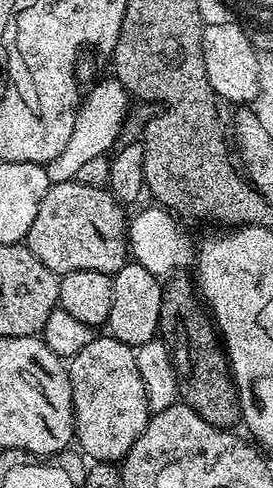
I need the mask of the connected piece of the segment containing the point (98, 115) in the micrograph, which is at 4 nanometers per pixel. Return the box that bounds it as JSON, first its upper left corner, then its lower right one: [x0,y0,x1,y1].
[46,79,128,182]

